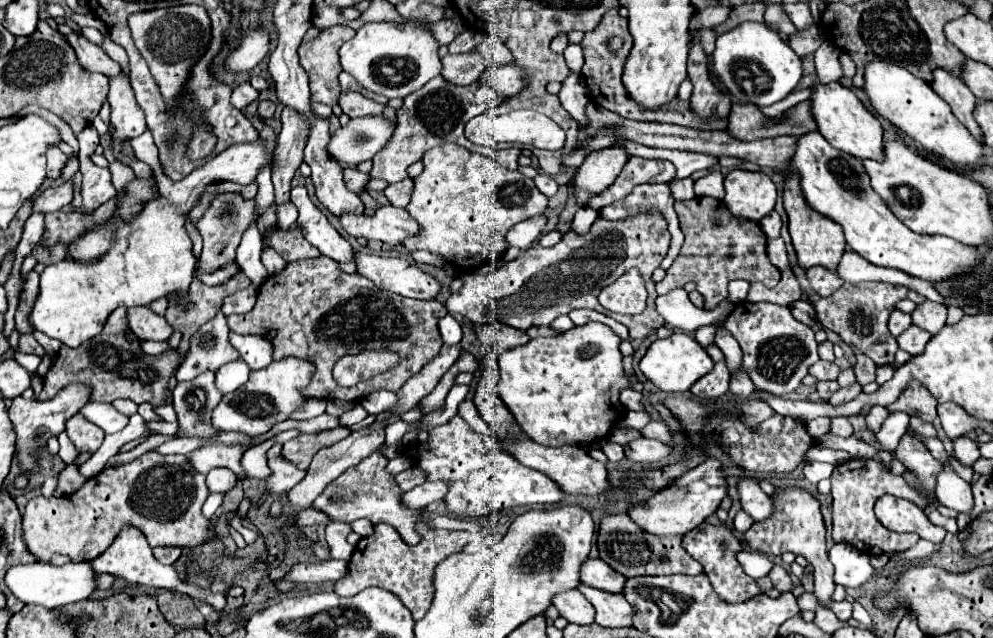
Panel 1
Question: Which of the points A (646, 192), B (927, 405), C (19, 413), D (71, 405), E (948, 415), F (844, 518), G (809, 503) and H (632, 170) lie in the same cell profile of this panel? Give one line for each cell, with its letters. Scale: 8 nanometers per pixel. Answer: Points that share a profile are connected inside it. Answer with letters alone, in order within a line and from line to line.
A
B
C D
E
F
G
H

